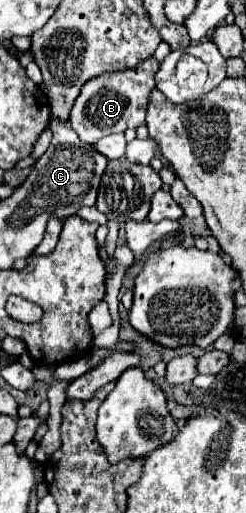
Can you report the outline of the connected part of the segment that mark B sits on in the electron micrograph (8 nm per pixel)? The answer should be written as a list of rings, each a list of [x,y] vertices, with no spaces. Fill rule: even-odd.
[[[150,57],[134,69],[104,73],[102,77],[94,77],[86,81],[78,99],[74,101],[74,109],[70,111],[70,119],[68,119],[68,123],[78,133],[78,137],[84,143],[94,143],[94,141],[100,141],[100,137],[106,137],[110,133],[120,133],[120,131],[126,131],[128,127],[132,129],[140,127],[146,117],[148,97],[156,87],[154,75],[158,73],[158,65],[160,61],[156,57]]]

